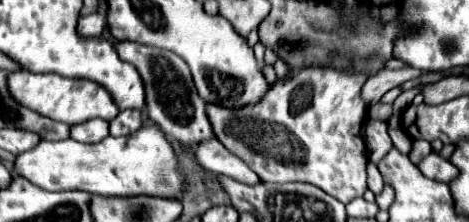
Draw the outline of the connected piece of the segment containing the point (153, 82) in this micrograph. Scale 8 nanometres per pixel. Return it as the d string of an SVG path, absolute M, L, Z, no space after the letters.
M119 41L115 45L119 57L139 71L143 85L145 85L145 103L147 103L147 119L153 121L161 131L165 131L171 139L179 139L191 147L205 139L213 139L211 127L207 125L205 115L205 103L195 91L189 67L183 59L179 59L175 53L147 47L131 41Z

